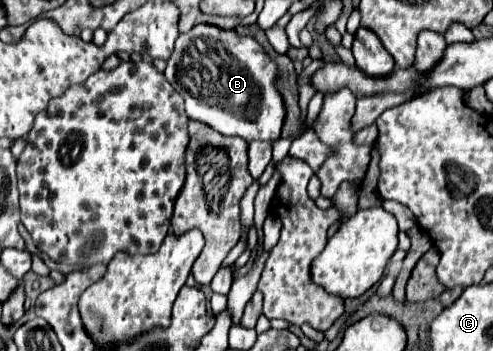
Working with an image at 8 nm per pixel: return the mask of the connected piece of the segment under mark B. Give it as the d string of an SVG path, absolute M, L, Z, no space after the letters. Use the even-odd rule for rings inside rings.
M199 23L191 33L179 35L163 75L185 99L185 113L189 119L199 119L223 135L239 135L247 141L279 139L285 107L275 89L277 65L265 55L255 39L243 37L233 29ZM195 45L215 45L217 57L203 57L201 47Z

